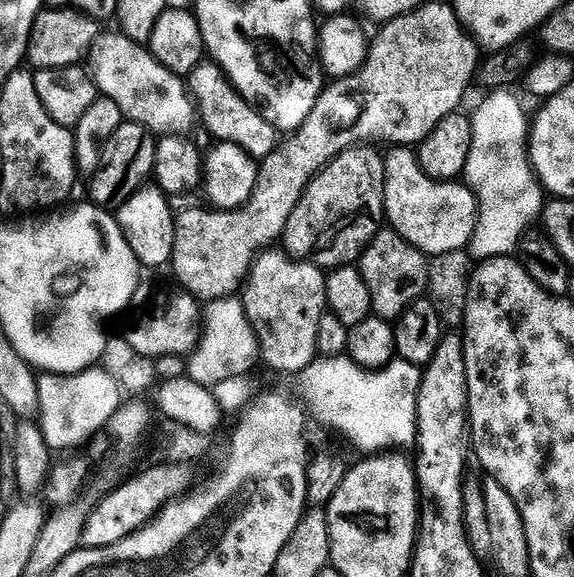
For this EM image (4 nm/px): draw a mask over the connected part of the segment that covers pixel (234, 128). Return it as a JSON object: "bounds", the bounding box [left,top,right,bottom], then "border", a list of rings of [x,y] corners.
{"bounds":[188,60,280,160],"border":[[[203,60],[188,78],[188,90],[196,103],[196,114],[206,125],[208,133],[219,143],[230,143],[239,146],[255,160],[266,158],[280,144],[279,131],[253,103],[242,96],[230,83],[225,72],[213,60]]]}

